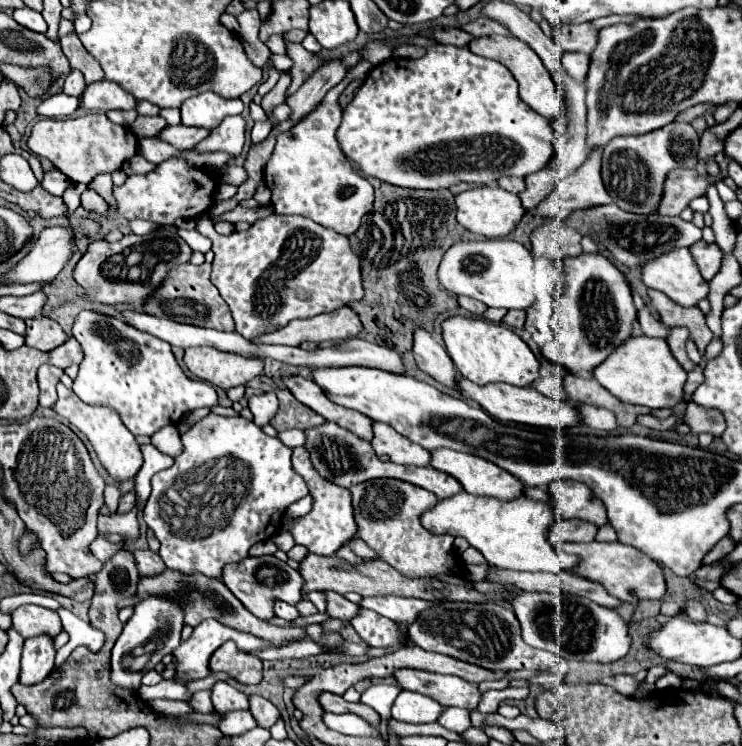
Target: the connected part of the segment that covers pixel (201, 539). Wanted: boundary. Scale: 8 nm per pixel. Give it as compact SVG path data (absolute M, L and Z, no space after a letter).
M209 414L205 416L201 422L197 422L195 426L191 426L185 434L181 434L181 442L183 442L183 452L175 458L175 464L163 472L157 472L151 480L153 484L153 492L143 508L143 516L145 516L145 522L147 526L155 532L155 536L159 538L161 542L161 550L159 550L159 556L163 558L165 566L169 570L177 570L177 572L185 572L185 574L193 574L193 572L201 572L203 576L211 576L211 578L219 578L221 576L221 570L225 564L231 564L231 562L239 562L247 556L249 548L261 540L269 540L273 534L279 532L281 528L281 518L285 514L285 510L289 508L289 504L297 502L299 498L307 496L309 490L307 490L307 484L305 480L293 470L293 464L291 464L291 456L293 456L293 448L285 446L279 438L271 438L267 436L259 426L255 426L251 420L245 420L241 416L233 416L233 418L227 418L227 416L217 416L217 414Z

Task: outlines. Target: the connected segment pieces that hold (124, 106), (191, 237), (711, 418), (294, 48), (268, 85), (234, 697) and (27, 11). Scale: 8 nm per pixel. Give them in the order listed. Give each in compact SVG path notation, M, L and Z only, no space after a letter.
M99 80L87 86L87 90L81 96L83 104L79 108L83 110L101 110L101 112L109 112L109 110L131 110L135 108L135 98L121 90L115 82L107 82L107 80Z
M179 230L179 234L181 234L181 238L187 240L187 244L189 244L193 250L203 252L203 254L211 250L211 240L205 238L205 236L201 236L199 232L195 232L195 230Z
M693 400L687 402L683 422L691 428L693 434L709 432L713 436L721 436L725 430L725 420L721 412L717 412L715 408L701 408L699 404L693 404Z
M287 44L287 56L293 60L293 68L291 68L291 86L287 96L293 96L301 84L305 84L305 80L323 64L321 56L315 52L305 50L301 44Z
M269 66L267 72L269 72L269 78L259 86L259 94L261 94L261 96L265 96L265 94L277 84L277 80L279 80L279 70L277 70L275 66Z
M219 680L211 688L211 700L217 712L231 712L231 710L247 710L249 700L243 692L233 688L229 682Z
M19 8L13 12L13 18L15 22L19 22L21 26L29 28L29 30L35 30L35 32L47 32L47 24L43 20L43 16L31 8Z

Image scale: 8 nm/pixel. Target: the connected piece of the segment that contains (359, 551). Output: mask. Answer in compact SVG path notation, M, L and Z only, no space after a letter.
M355 537L348 542L351 550L359 557L365 560L379 558L377 553L371 549L361 538Z

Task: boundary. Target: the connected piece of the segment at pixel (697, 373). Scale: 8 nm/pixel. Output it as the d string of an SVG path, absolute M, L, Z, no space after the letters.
M695 366L695 368L687 374L687 384L685 384L685 394L687 394L687 396L691 396L691 394L693 394L693 390L703 382L701 378L703 378L701 366Z

